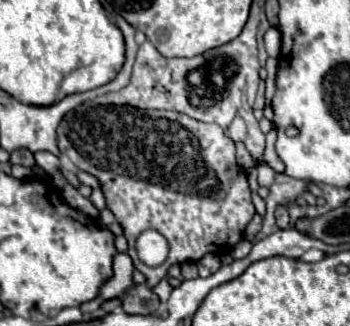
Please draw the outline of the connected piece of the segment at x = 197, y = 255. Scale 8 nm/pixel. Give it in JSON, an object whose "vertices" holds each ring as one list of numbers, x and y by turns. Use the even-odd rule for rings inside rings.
{"vertices":[[97,105,67,113,59,123,57,141,59,149,67,153,77,169,99,177,107,207,125,229,125,237,129,241,127,253,131,255,135,269,147,277,149,287,157,285,173,263,199,261,207,253,229,253,243,239,243,231,255,213,247,177,235,163,235,143,215,123,199,123,197,119,177,111,143,111,127,105],[147,229,159,231,171,247,165,263,159,267,147,267,135,251,137,237]]}

